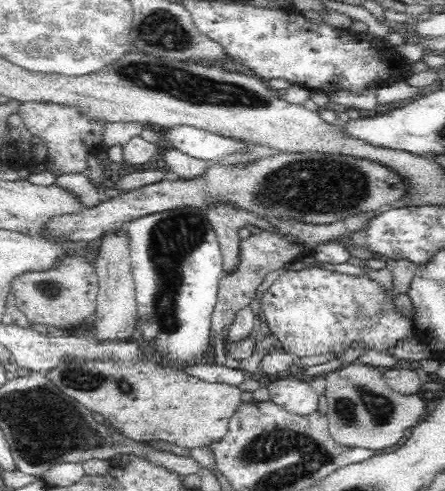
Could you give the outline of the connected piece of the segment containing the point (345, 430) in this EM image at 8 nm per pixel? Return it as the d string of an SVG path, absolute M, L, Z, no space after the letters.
M359 361L326 372L323 394L327 399L329 433L334 442L348 447L364 447L380 453L394 446L419 417L426 416L425 402L418 394L402 394L385 381L383 369Z

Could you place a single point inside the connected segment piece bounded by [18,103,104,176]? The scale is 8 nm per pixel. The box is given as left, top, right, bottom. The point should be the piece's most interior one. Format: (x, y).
(68, 137)

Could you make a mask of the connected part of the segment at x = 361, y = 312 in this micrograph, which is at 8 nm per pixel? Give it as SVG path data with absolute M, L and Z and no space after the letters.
M317 266L297 268L291 271L284 270L279 278L264 292L262 302L260 302L260 313L264 314L264 320L266 320L271 333L283 344L283 350L294 354L294 356L344 353L350 342L360 340L360 338L363 340L363 344L370 349L385 350L412 335L410 319L395 312L391 297L381 302L383 313L378 315L382 295L380 295L378 285L365 276L353 277Z

